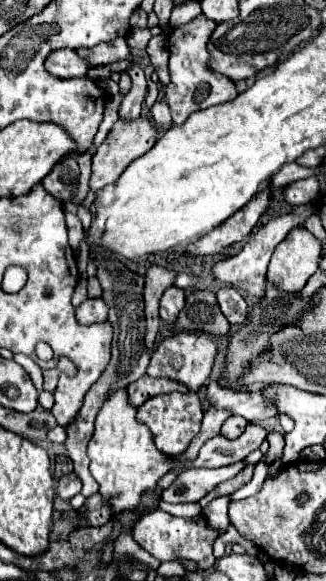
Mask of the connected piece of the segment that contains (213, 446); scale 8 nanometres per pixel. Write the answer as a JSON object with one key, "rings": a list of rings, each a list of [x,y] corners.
{"rings":[[[248,424],[244,434],[238,436],[236,440],[228,440],[224,436],[214,436],[210,438],[202,448],[200,454],[186,462],[186,468],[202,468],[202,466],[228,466],[234,462],[244,460],[252,450],[260,448],[260,444],[264,442],[268,430],[260,424]]]}

